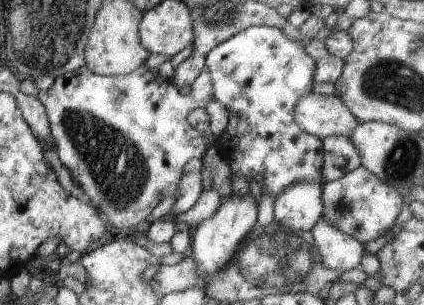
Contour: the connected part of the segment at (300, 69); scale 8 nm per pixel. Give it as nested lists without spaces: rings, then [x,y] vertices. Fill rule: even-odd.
[[[255,25],[241,32],[238,32],[235,36],[228,38],[222,43],[218,43],[214,49],[206,56],[206,65],[209,74],[211,75],[213,85],[213,96],[227,107],[229,111],[228,123],[225,132],[218,138],[216,138],[216,146],[222,148],[227,154],[227,160],[230,164],[232,177],[235,174],[244,176],[248,181],[259,182],[263,191],[269,191],[275,198],[279,193],[283,192],[284,188],[287,188],[290,184],[305,179],[309,182],[324,183],[325,180],[322,175],[323,147],[322,140],[315,135],[306,133],[296,122],[293,116],[293,109],[297,101],[305,95],[308,95],[312,91],[314,80],[314,70],[316,67],[316,60],[311,58],[304,46],[299,41],[291,40],[289,36],[283,33],[283,30],[277,27],[270,27],[267,25]]]

